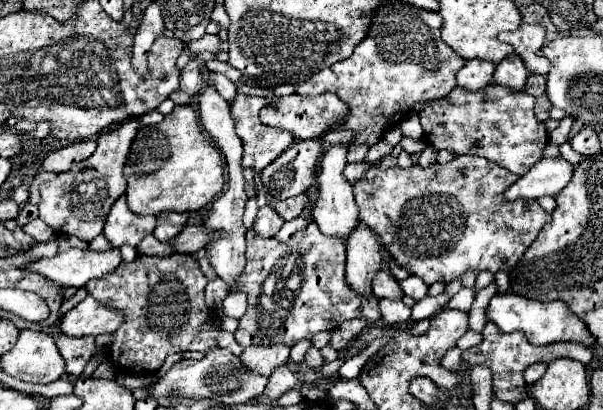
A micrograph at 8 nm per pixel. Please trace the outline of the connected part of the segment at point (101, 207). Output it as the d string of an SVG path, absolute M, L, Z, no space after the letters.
M132 117L128 121L122 121L116 131L100 133L98 147L88 159L76 163L66 173L58 173L56 179L40 185L38 211L42 221L46 221L54 231L74 235L82 241L92 241L102 233L112 203L126 191L124 165L130 155L134 135L138 133L138 121L138 117Z

